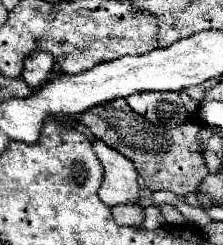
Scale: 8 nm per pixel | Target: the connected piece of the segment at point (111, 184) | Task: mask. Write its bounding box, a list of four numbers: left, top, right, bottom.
[94,139,140,205]

